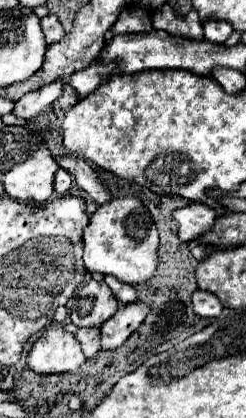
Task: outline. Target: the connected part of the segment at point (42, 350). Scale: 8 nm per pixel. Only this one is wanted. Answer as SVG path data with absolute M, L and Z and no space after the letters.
M61 327L45 329L27 355L27 367L39 375L75 371L83 363L85 357L79 341Z

